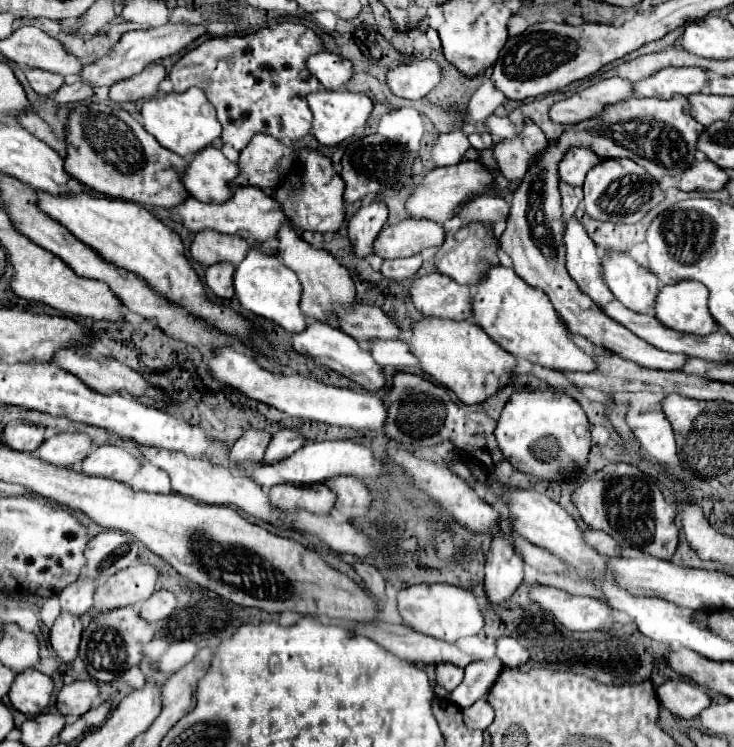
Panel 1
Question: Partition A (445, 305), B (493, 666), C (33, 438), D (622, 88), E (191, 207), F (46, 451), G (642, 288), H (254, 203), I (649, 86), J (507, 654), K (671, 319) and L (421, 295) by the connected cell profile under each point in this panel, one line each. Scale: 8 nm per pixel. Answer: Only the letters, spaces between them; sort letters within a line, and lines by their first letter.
A L
B
C
D
E H
F
G
I
J
K

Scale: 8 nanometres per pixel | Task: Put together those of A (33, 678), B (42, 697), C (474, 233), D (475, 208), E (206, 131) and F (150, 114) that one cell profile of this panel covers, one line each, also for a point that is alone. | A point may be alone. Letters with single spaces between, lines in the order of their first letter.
A B
C
D
E F

